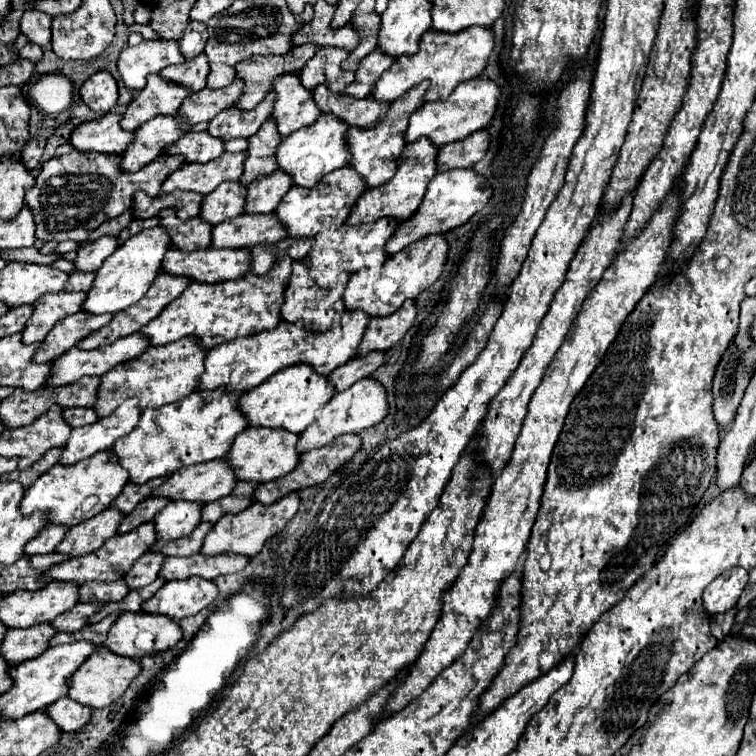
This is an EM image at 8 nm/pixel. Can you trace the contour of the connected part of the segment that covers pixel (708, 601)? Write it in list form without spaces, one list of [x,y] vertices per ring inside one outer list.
[[[732,567],[718,575],[706,589],[704,589],[704,607],[708,613],[724,613],[730,611],[738,597],[742,595],[748,583],[748,571],[742,567]]]

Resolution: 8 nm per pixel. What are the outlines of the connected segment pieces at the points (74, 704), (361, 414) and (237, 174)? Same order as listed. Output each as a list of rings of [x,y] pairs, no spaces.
[[[64,697],[50,707],[46,707],[50,717],[60,725],[62,731],[80,731],[84,725],[88,725],[92,717],[92,709],[80,705],[78,701],[72,701],[70,697]]]
[[[364,377],[364,379],[356,381],[350,389],[336,393],[332,397],[332,401],[328,401],[320,409],[320,413],[316,413],[316,421],[300,435],[298,451],[304,453],[304,451],[316,449],[316,447],[324,447],[324,445],[332,443],[340,433],[360,433],[362,429],[368,429],[368,427],[380,423],[386,415],[388,415],[386,387],[372,377]]]
[[[240,151],[240,153],[224,153],[216,161],[208,163],[184,163],[182,169],[174,171],[164,181],[162,193],[184,189],[208,195],[224,181],[238,181],[244,175],[246,159],[248,159],[246,151]]]

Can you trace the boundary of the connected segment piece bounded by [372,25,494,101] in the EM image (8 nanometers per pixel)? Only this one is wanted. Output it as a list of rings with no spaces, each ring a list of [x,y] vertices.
[[[474,25],[472,29],[464,29],[460,33],[440,33],[436,29],[430,29],[420,39],[420,51],[416,51],[414,55],[396,57],[392,67],[382,73],[372,95],[380,101],[394,101],[420,81],[428,79],[430,87],[424,101],[446,99],[456,89],[458,83],[474,79],[486,69],[492,51],[494,51],[494,31],[490,27]]]

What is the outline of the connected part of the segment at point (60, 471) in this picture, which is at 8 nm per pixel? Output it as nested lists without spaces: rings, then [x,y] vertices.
[[[106,449],[76,465],[58,463],[46,473],[42,473],[42,477],[38,477],[34,485],[30,485],[28,491],[24,493],[20,511],[24,515],[30,515],[34,511],[46,511],[50,513],[50,523],[72,527],[110,507],[110,503],[120,495],[126,483],[128,471],[122,469],[116,453],[112,449]]]

